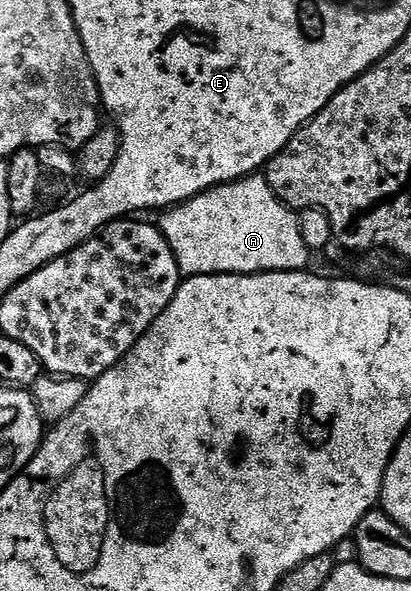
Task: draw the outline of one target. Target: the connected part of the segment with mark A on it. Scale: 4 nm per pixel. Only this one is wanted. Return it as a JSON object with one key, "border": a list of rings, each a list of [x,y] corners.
{"border":[[[263,174],[248,175],[245,179],[236,179],[233,183],[223,183],[217,187],[212,187],[201,195],[195,195],[192,199],[187,199],[184,203],[177,203],[175,207],[167,208],[159,216],[158,226],[160,232],[166,237],[170,249],[180,266],[181,276],[191,277],[194,275],[261,275],[267,271],[303,271],[309,265],[308,258],[310,252],[306,241],[302,241],[302,229],[298,229],[298,214],[293,208],[287,207],[280,198],[270,189],[267,178]]]}

